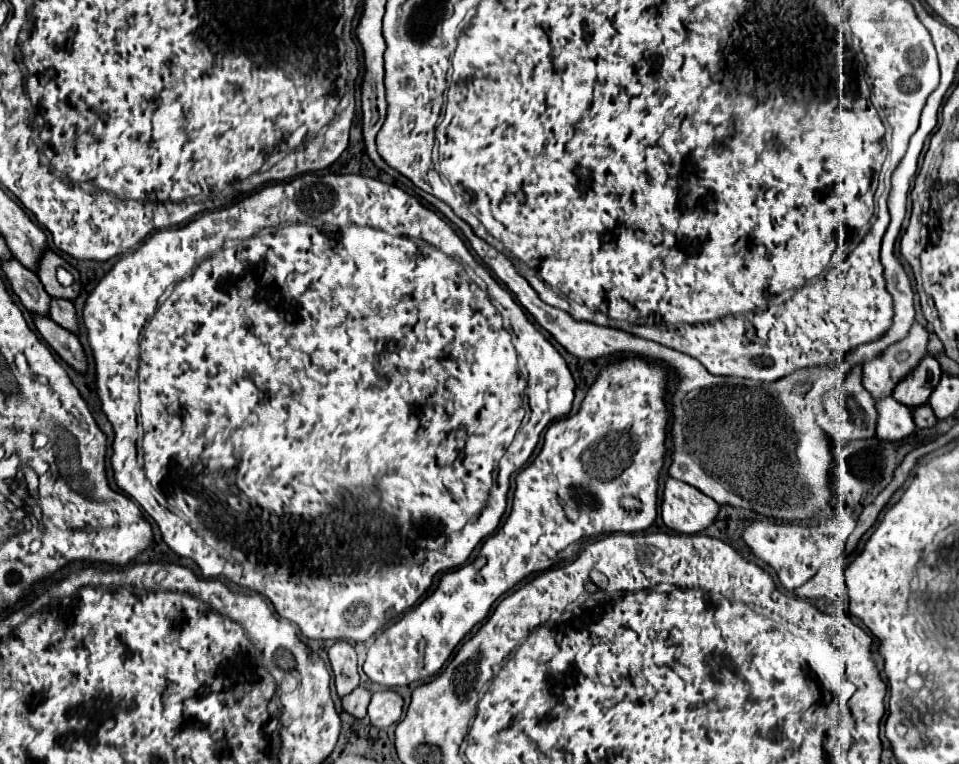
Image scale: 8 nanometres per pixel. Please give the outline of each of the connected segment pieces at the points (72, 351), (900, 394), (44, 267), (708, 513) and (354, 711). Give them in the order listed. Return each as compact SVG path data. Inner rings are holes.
M33 314L33 322L35 328L39 330L39 334L47 340L47 344L69 364L73 366L77 372L85 372L87 370L87 362L85 362L85 354L83 348L77 340L77 336L65 328L61 328L57 322L53 322L49 316L37 316Z
M925 354L921 362L893 388L893 398L909 408L915 408L915 404L927 402L927 396L933 392L939 376L939 362L931 354Z
M45 250L43 256L39 258L39 264L37 264L37 276L41 280L41 284L45 286L45 292L51 294L53 298L67 298L67 300L73 300L77 294L79 294L79 274L73 266L69 266L61 256L57 256L53 250ZM57 266L63 266L67 268L73 276L75 276L75 284L71 286L61 286L55 278L55 268Z
M671 476L665 478L661 516L667 528L681 534L695 534L705 530L717 516L719 504Z
M359 686L343 698L343 710L349 712L351 716L355 716L355 718L363 718L367 714L369 700L371 700L371 692L367 688Z

